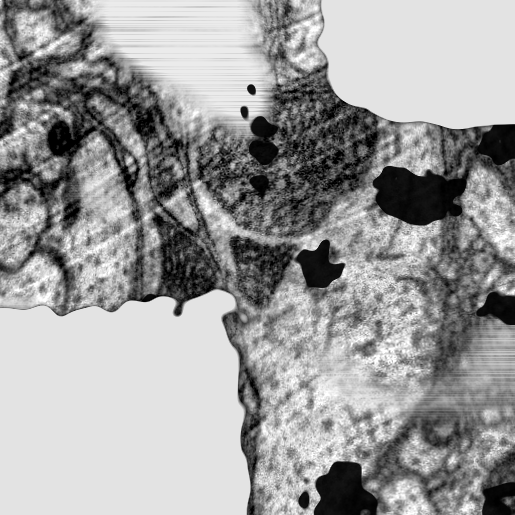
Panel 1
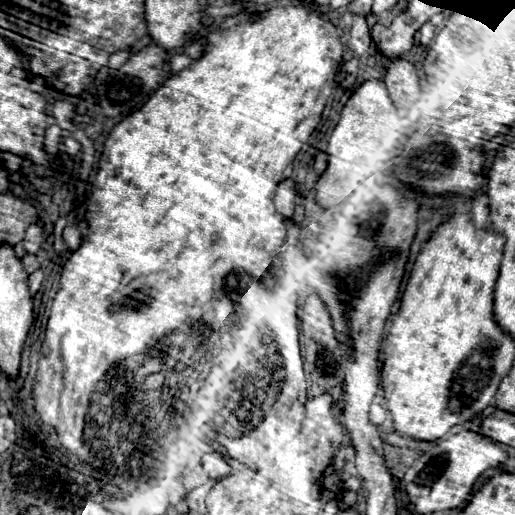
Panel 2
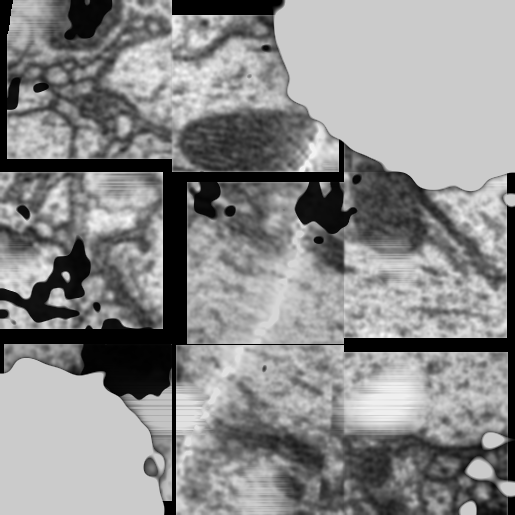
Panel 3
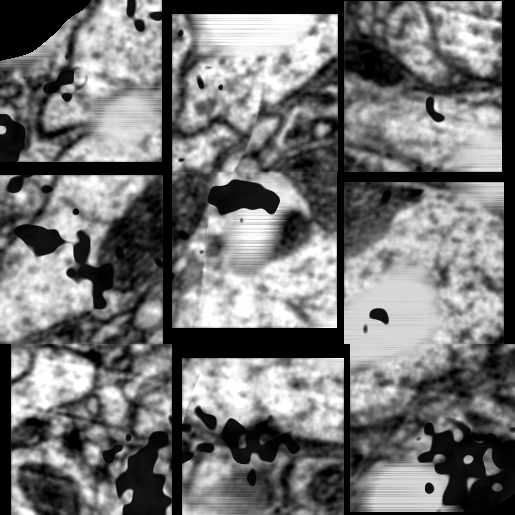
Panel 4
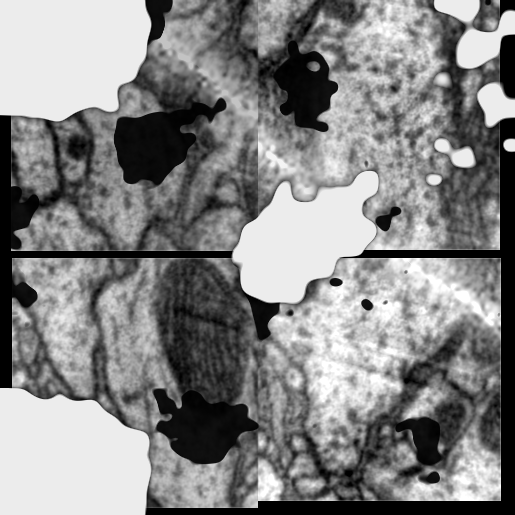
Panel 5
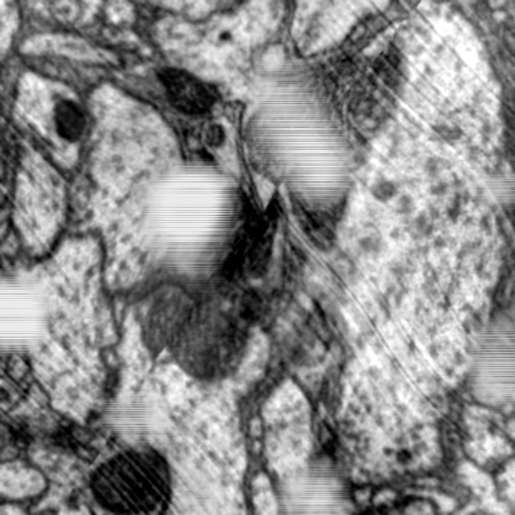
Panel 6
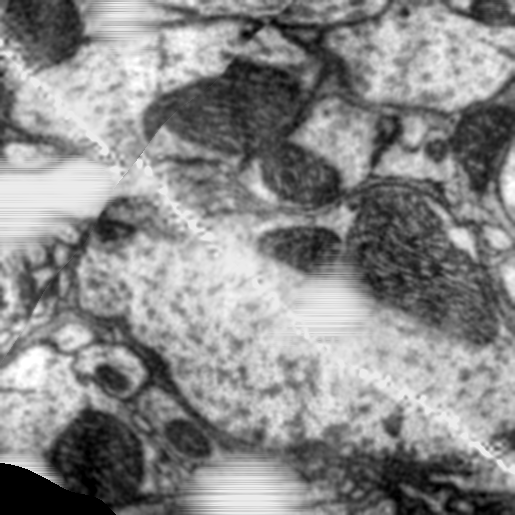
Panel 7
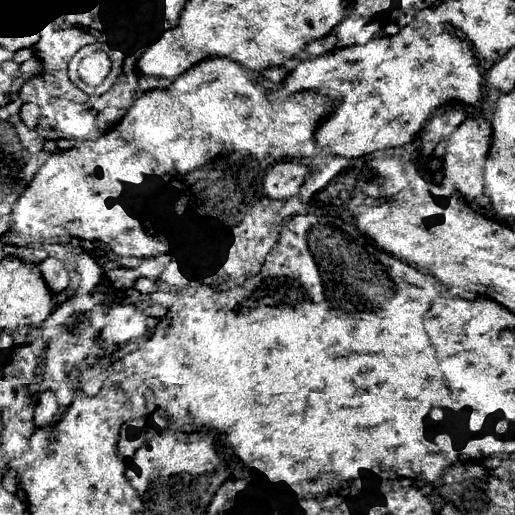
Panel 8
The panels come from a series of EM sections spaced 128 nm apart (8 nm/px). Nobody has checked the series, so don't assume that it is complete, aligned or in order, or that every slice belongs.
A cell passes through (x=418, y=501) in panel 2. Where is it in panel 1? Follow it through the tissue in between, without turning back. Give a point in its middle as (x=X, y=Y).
(x=45, y=131)

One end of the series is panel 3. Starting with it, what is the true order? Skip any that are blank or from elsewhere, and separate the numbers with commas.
3, 8, 4, 5, 7, 6, 1, 2

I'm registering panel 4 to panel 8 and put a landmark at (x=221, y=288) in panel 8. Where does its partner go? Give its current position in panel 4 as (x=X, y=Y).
(x=213, y=255)

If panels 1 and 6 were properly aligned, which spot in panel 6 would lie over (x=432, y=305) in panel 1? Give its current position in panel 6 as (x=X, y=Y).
(x=494, y=250)

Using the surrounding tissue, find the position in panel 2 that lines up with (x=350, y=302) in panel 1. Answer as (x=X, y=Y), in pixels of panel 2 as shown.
(x=160, y=225)

